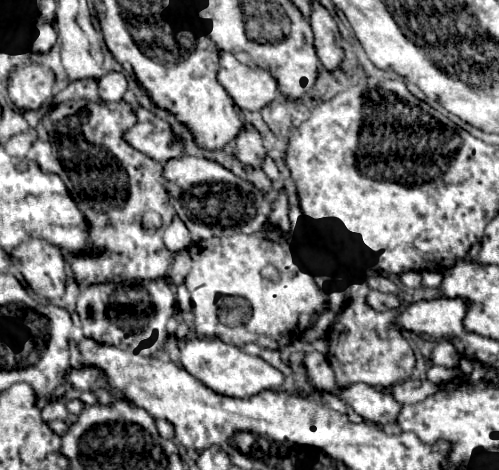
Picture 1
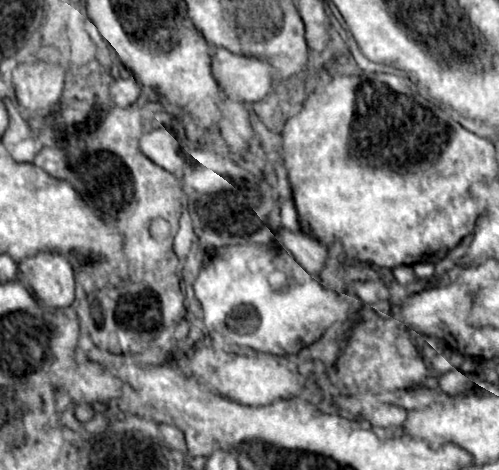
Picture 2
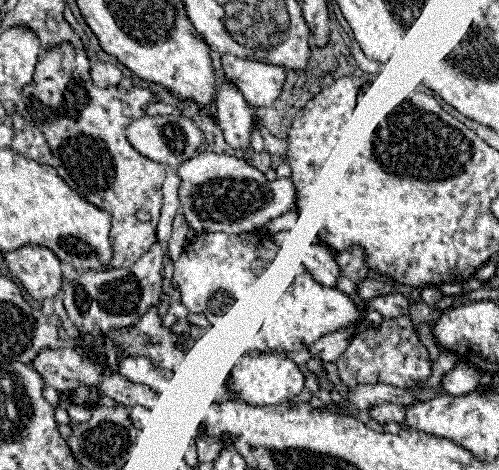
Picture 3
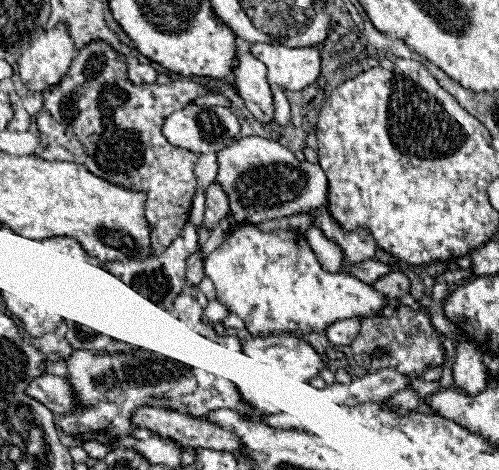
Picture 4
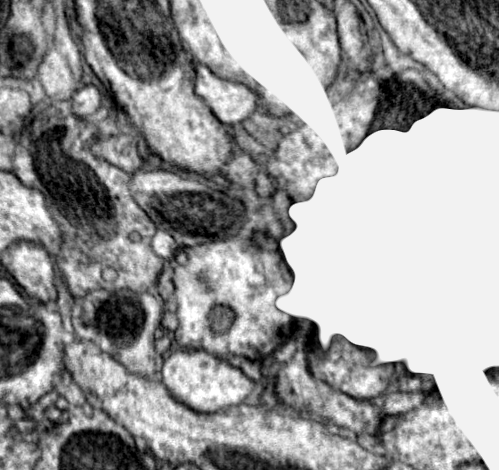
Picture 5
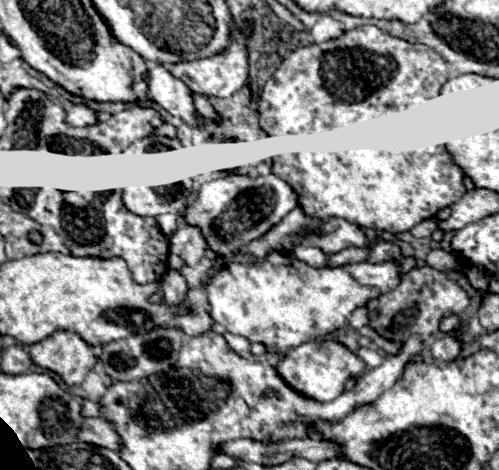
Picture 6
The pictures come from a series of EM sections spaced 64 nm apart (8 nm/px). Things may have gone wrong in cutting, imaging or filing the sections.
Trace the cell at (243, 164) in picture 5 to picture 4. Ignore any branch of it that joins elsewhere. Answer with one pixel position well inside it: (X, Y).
(251, 78)

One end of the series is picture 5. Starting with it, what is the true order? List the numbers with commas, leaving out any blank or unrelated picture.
5, 1, 2, 3, 4, 6

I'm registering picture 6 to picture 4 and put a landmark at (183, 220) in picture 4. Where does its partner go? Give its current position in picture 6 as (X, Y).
(167, 277)

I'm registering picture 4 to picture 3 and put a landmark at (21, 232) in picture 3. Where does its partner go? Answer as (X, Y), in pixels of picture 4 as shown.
(47, 222)

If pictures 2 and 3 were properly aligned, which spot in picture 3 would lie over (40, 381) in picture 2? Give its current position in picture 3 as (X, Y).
(25, 370)

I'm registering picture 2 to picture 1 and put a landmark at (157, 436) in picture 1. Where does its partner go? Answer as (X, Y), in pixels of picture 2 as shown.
(165, 443)

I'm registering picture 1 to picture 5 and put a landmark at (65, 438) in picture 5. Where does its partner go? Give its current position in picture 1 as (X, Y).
(82, 428)

